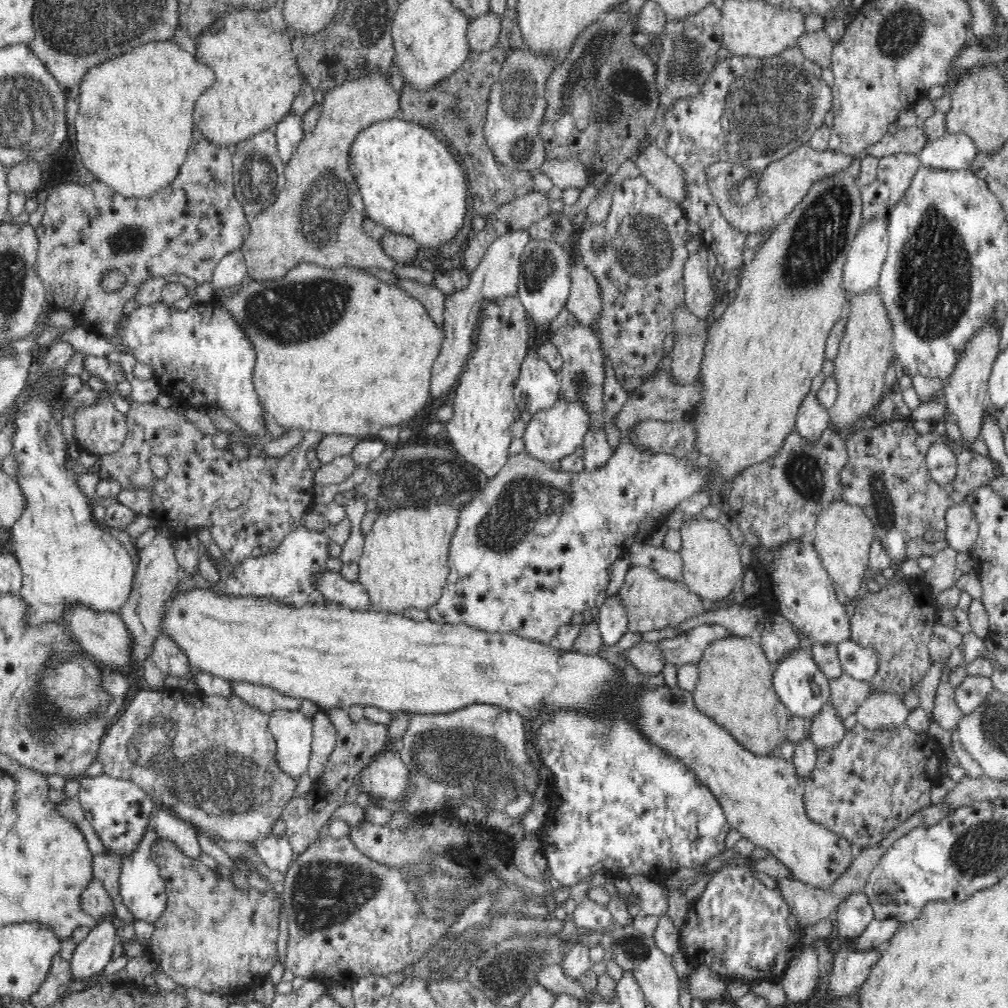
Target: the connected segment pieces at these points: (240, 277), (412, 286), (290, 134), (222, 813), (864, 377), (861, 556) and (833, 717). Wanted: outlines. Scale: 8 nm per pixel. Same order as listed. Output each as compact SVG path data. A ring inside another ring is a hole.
M234 250L216 264L212 276L213 288L232 288L248 281L247 264L241 250Z
M399 278L397 286L404 289L411 297L421 301L433 321L437 324L437 327L443 328L444 300L446 300L444 292L435 286L420 283L414 279Z
M286 114L275 126L275 140L281 160L287 164L303 140L303 120L297 114Z
M141 686L138 693L132 700L126 700L126 706L122 712L118 712L110 724L106 726L106 732L102 734L96 760L103 764L103 772L114 778L131 780L137 784L144 792L148 792L153 798L153 802L158 808L172 812L179 820L191 823L196 829L203 829L209 834L218 834L226 840L240 840L240 842L250 842L256 844L258 839L264 839L266 835L275 831L276 820L284 810L286 803L295 796L296 778L288 776L278 766L277 763L277 744L273 733L269 727L269 714L262 712L258 708L250 706L242 699L232 696L230 698L210 695L210 692L196 690L187 692L184 688L175 688L174 690L150 690L146 686Z
M880 288L867 289L848 297L850 312L846 332L834 362L833 377L837 382L836 402L827 409L830 425L838 434L846 436L860 425L860 420L868 416L878 406L886 393L884 374L895 352L892 345L893 328L885 304L882 302Z
M832 500L822 508L814 531L810 536L822 565L832 583L848 600L858 596L860 586L865 581L865 572L869 568L869 551L875 542L875 530L869 516L857 504L849 504L845 500Z
M828 700L811 722L810 739L818 748L834 748L846 734L843 721Z

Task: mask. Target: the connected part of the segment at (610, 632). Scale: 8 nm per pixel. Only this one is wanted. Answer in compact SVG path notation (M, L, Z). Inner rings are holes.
M619 593L601 599L600 604L598 624L601 642L604 646L614 646L629 630L626 606L622 605Z

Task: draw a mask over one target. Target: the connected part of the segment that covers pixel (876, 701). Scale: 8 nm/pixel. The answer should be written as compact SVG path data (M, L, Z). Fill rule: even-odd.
M872 690L856 712L857 722L870 729L903 724L907 722L908 714L898 694Z

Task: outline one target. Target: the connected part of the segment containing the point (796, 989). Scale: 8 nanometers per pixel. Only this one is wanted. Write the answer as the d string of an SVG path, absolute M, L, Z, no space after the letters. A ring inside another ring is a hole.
M804 947L792 960L780 980L787 1003L806 1003L818 984L818 955L814 949Z

